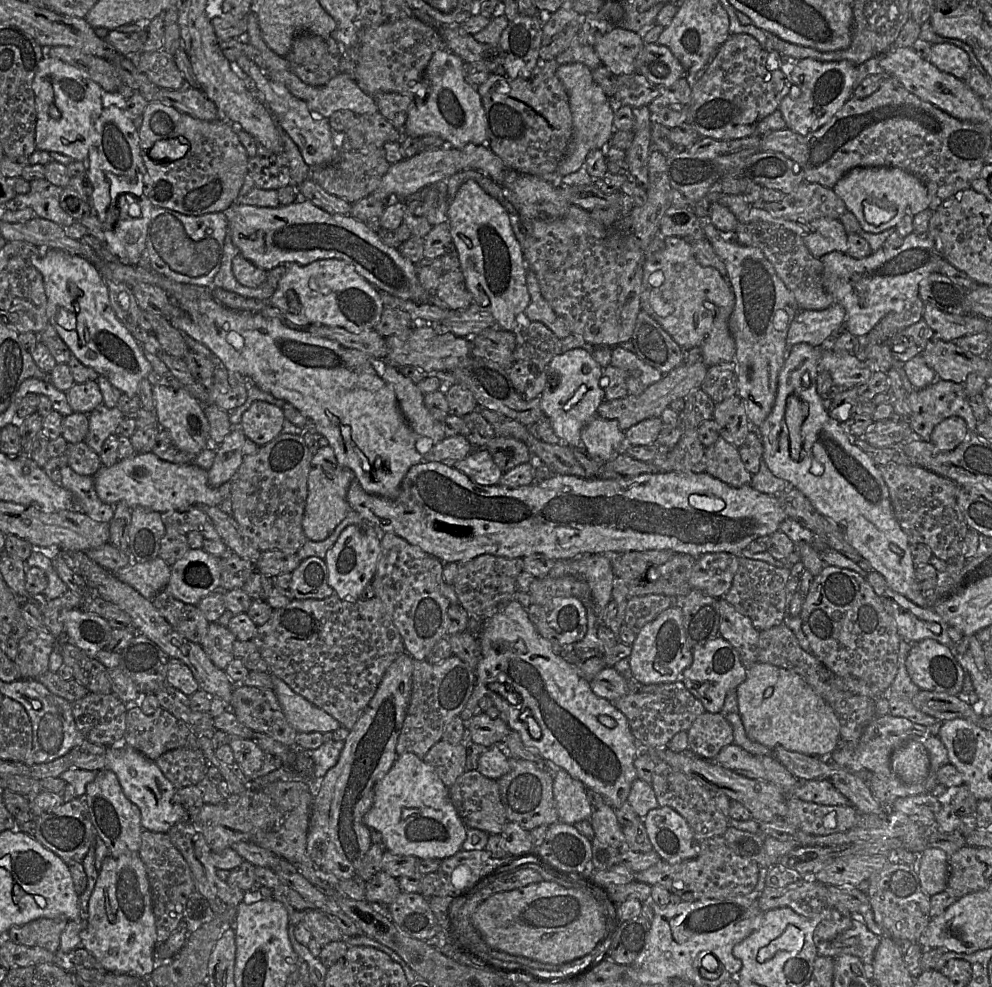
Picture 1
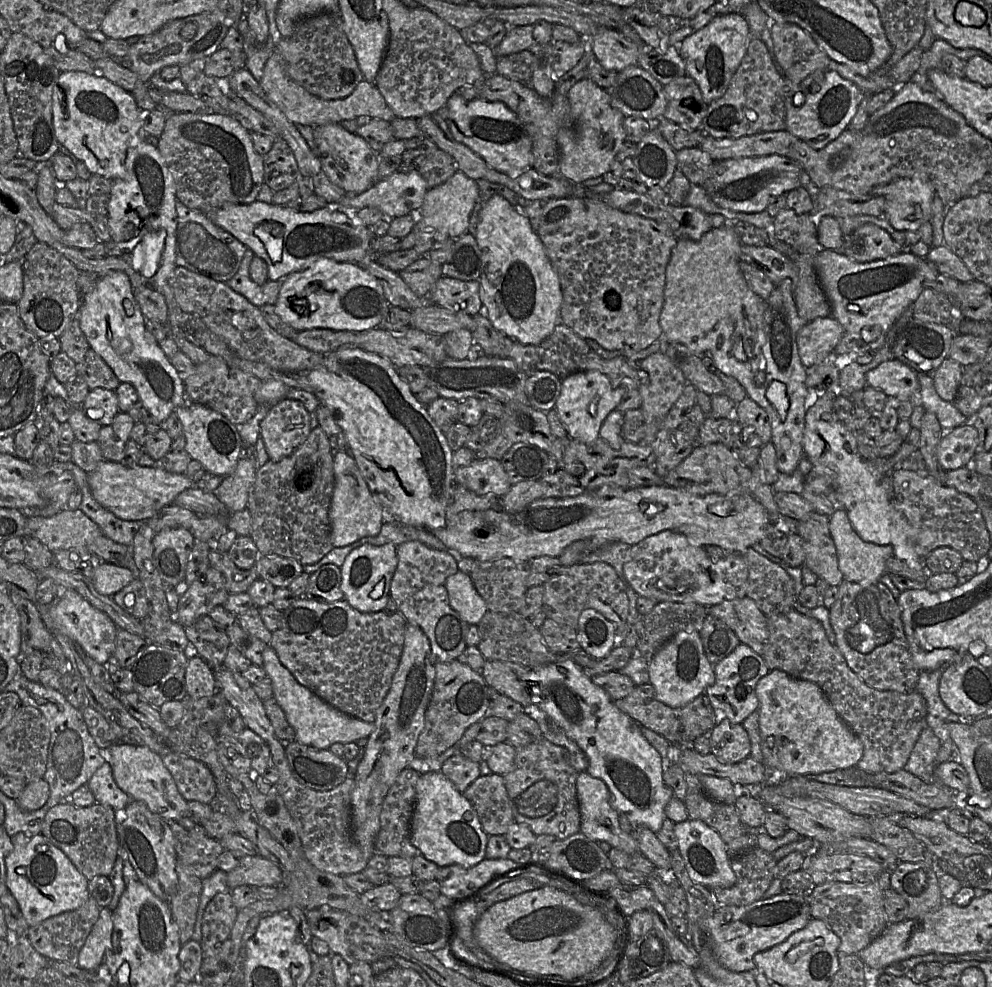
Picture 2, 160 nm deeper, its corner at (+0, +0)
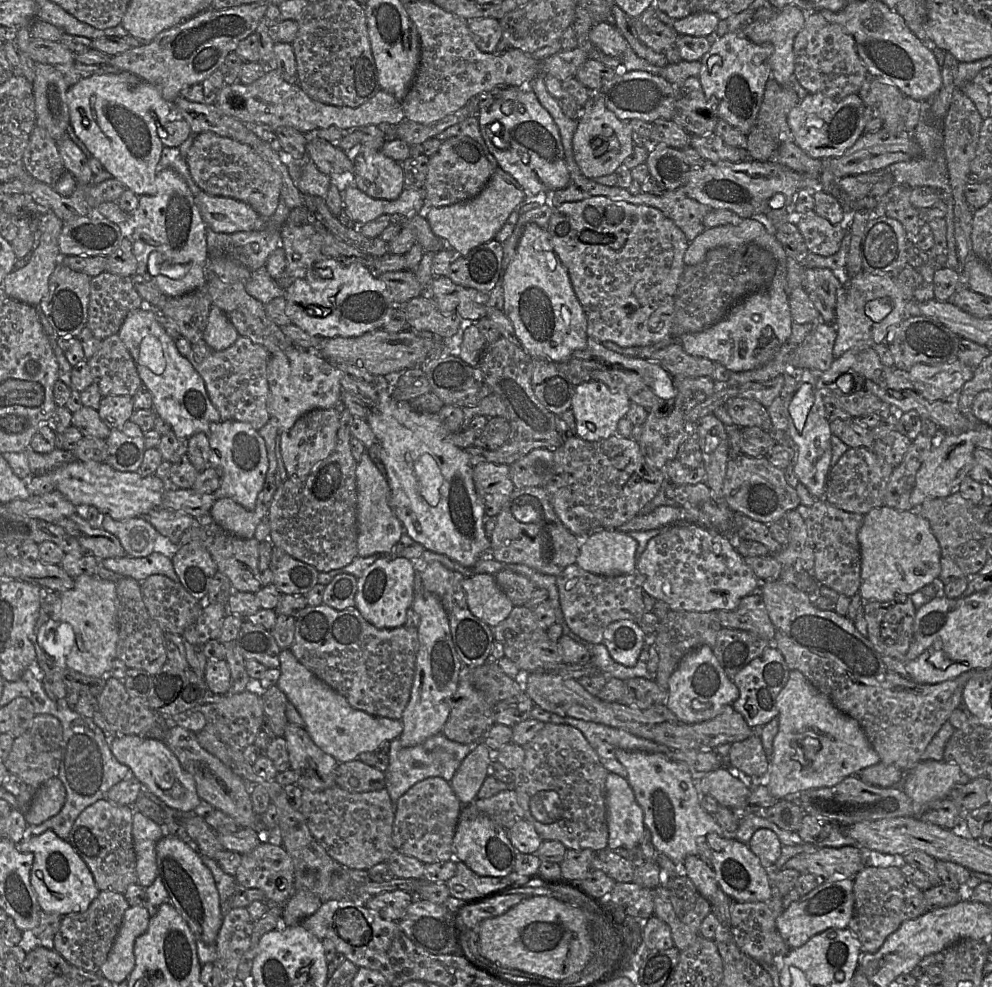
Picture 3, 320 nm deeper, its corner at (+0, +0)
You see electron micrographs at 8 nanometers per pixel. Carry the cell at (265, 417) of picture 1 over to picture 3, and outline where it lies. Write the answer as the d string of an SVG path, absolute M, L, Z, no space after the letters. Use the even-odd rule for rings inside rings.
M316 409L301 416L292 428L279 434L279 447L289 477L306 478L312 468L335 449L340 426L339 409Z

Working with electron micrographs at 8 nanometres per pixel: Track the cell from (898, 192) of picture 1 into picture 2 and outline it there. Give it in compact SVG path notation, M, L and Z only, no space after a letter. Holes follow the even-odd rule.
M901 178L875 186L871 192L885 199L883 217L898 231L917 231L931 218L934 191L918 178Z

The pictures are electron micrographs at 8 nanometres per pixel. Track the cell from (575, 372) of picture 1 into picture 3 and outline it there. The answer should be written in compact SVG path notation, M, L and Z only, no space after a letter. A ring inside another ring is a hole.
M599 381L575 386L571 410L576 421L575 435L588 442L597 442L616 434L618 422L625 418L631 401L625 390L614 390Z

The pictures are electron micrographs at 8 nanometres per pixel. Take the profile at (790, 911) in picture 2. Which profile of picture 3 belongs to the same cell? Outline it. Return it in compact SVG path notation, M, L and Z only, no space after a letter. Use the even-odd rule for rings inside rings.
M853 878L823 881L815 889L785 907L777 919L777 928L790 949L799 948L811 937L827 929L845 929L853 917Z

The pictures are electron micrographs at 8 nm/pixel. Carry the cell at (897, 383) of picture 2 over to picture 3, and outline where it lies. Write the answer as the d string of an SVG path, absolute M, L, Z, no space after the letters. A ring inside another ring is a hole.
M959 360L939 365L919 364L907 371L916 390L927 400L954 399L974 373Z

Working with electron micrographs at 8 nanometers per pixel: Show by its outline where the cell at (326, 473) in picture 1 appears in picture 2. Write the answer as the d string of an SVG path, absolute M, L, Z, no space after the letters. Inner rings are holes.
M349 451L334 453L335 487L329 509L331 542L334 547L350 545L367 536L377 536L388 517L377 497L361 475Z

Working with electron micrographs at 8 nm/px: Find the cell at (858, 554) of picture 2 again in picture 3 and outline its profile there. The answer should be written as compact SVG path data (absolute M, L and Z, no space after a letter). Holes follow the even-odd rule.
M887 506L872 509L864 515L858 533L861 551L861 585L858 595L864 601L885 602L900 595L910 596L933 583L941 573L941 548L930 523L916 510L902 511Z

